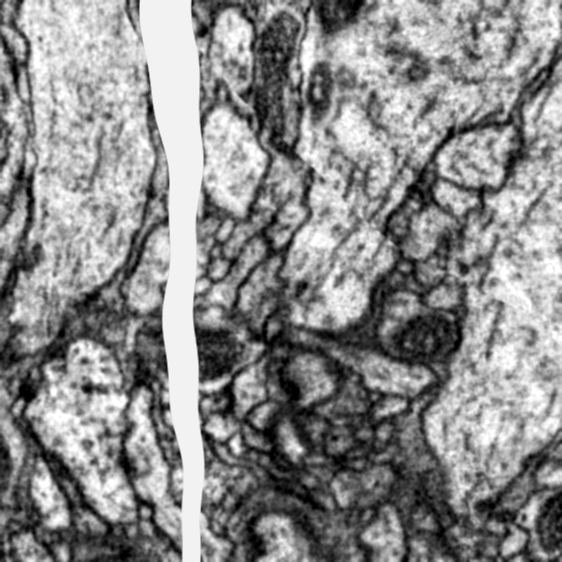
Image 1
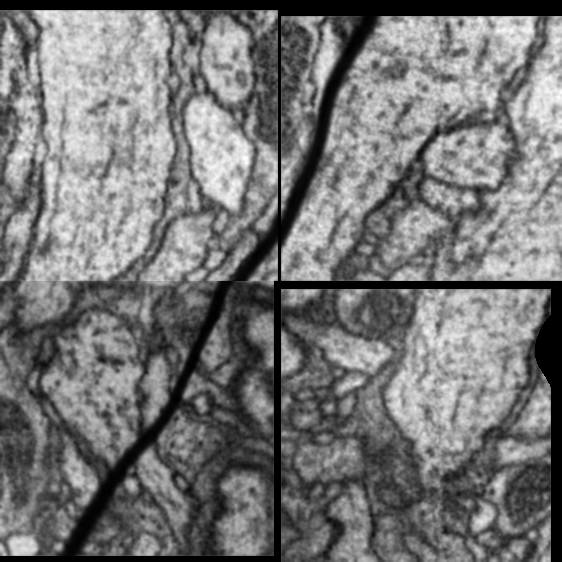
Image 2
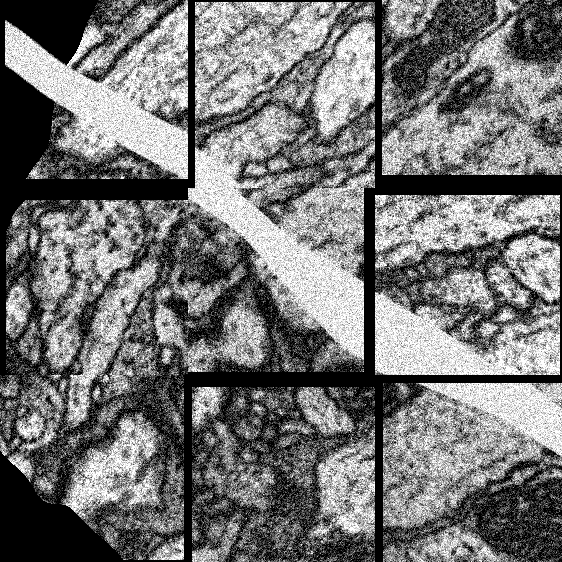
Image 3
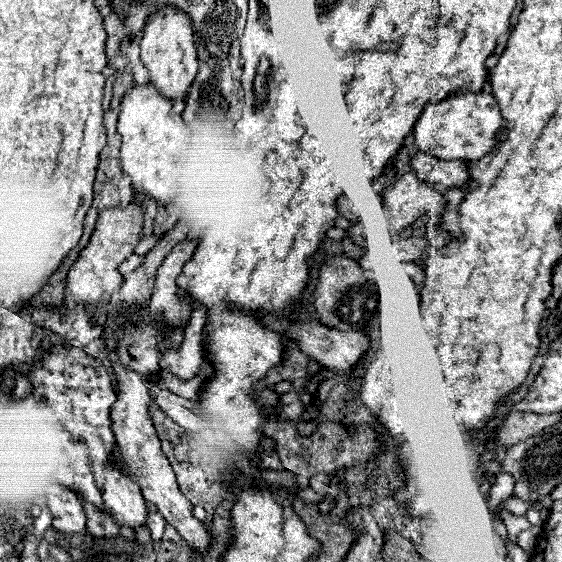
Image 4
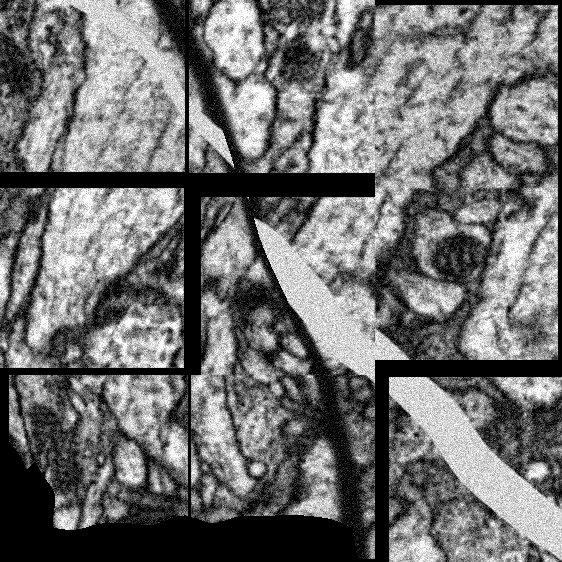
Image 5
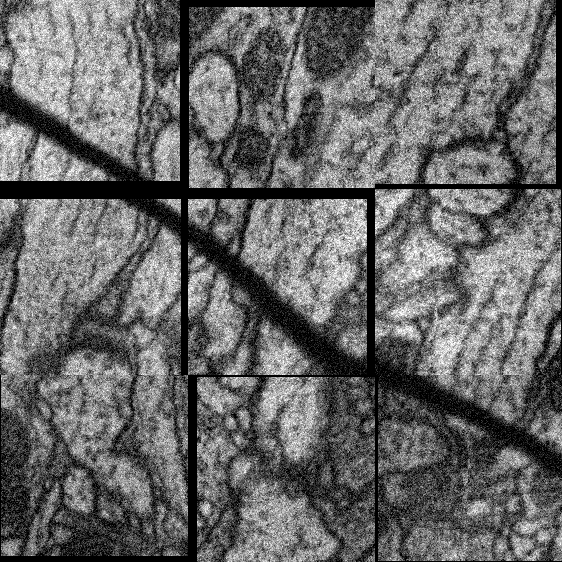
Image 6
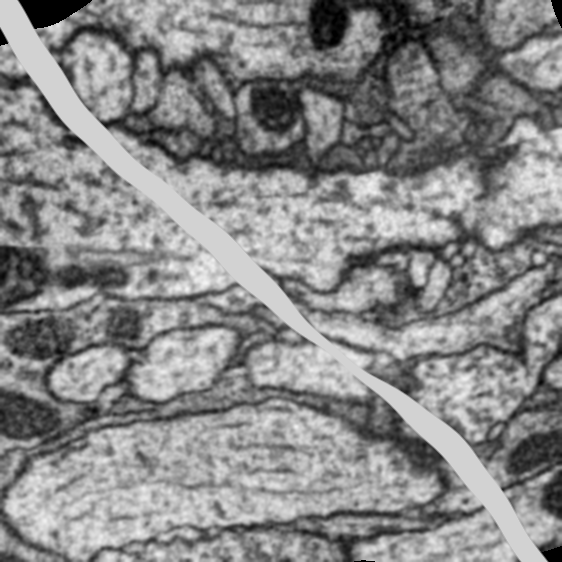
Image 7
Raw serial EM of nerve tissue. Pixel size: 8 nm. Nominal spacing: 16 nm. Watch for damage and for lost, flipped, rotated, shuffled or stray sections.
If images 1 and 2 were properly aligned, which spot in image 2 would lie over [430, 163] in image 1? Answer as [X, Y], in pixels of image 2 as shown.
[414, 161]

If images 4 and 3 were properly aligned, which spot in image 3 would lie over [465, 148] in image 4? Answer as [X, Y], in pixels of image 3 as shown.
[542, 287]

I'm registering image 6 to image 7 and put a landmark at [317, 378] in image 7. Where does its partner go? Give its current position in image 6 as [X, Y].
[151, 277]

